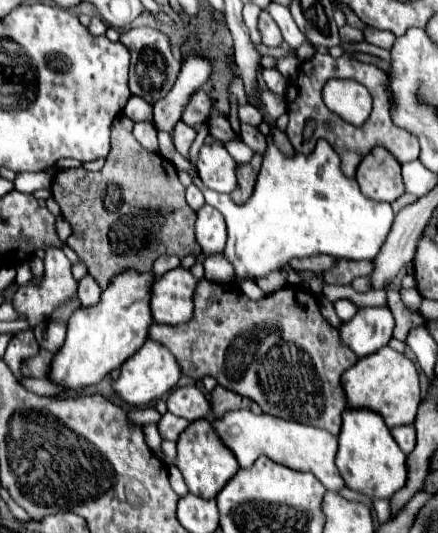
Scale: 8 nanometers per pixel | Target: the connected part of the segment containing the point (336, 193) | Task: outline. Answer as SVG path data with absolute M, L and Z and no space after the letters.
M163 131L159 133L159 155L165 161L175 163L177 171L187 171L193 185L197 185L205 195L205 203L219 209L225 217L229 233L225 255L237 271L235 281L263 277L281 269L295 257L311 257L319 253L353 261L375 259L393 223L391 205L367 199L357 181L343 175L339 155L325 139L319 139L315 151L307 157L301 153L291 157L279 153L271 133L266 136L266 141L267 152L255 191L245 205L235 205L229 195L207 189L193 163L173 149L171 135Z

